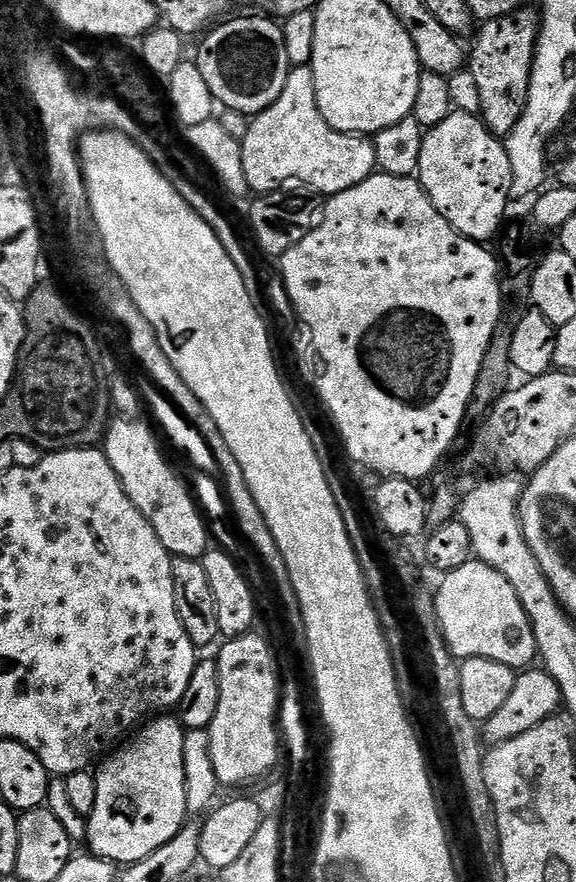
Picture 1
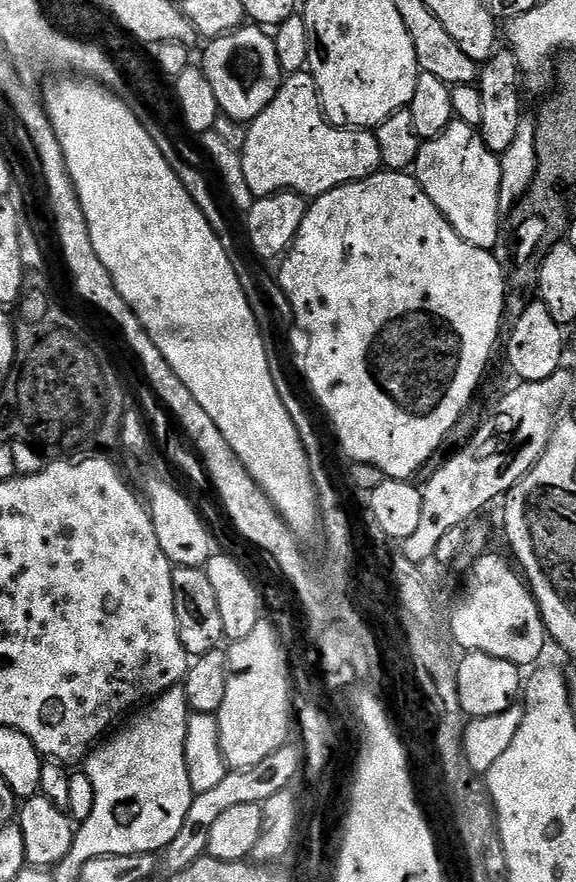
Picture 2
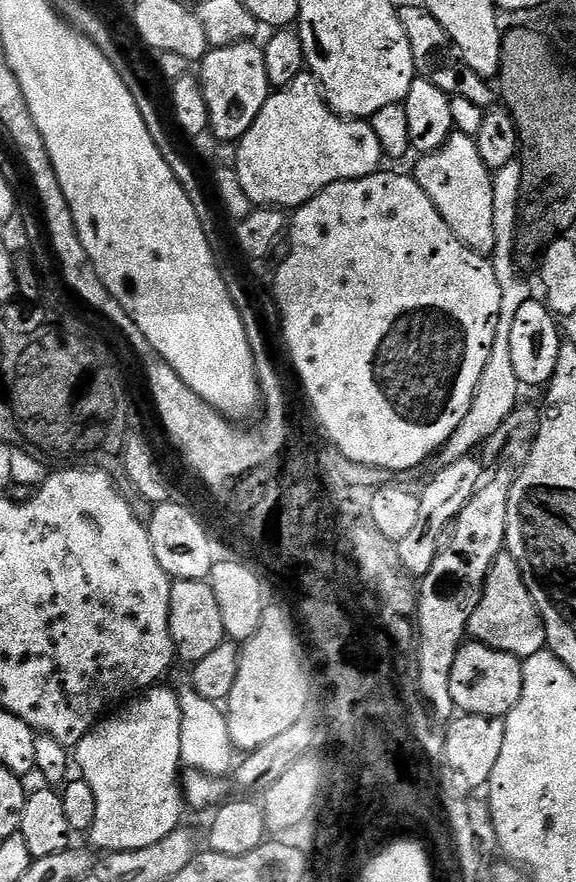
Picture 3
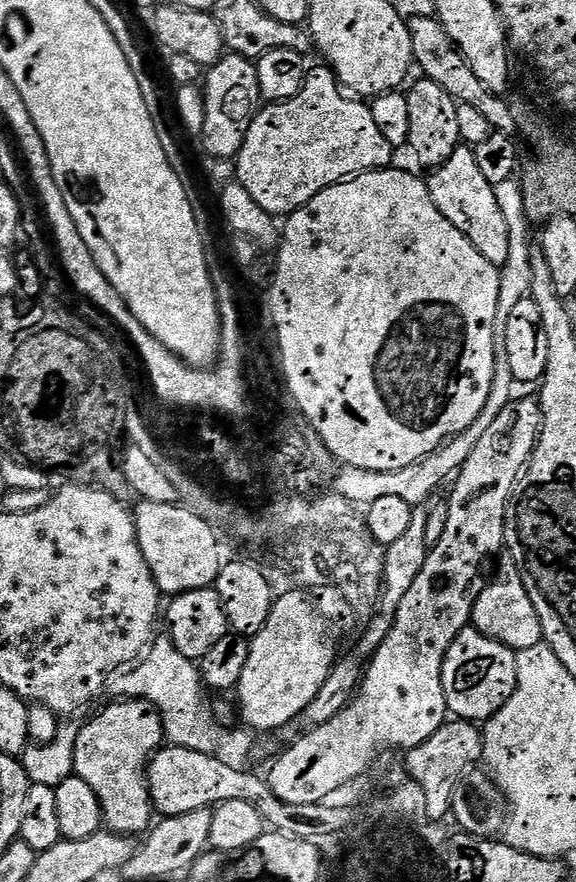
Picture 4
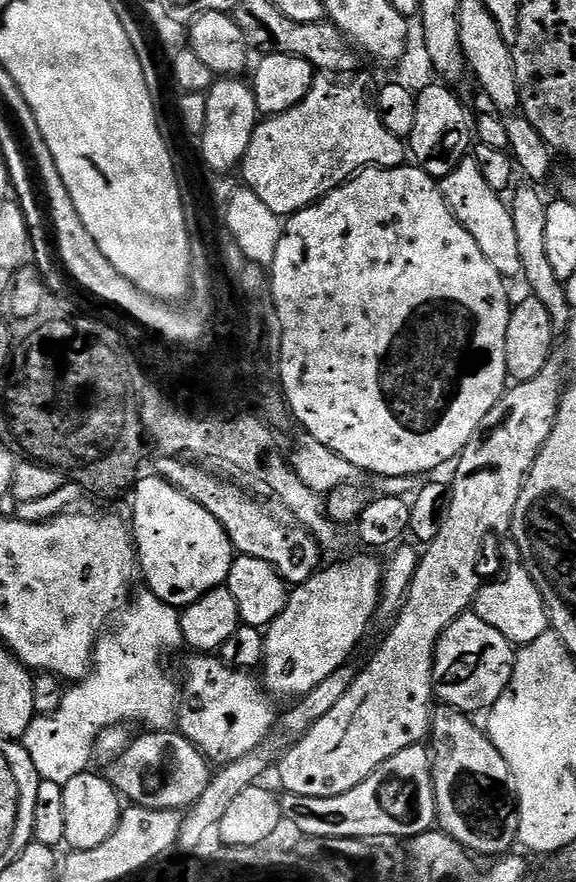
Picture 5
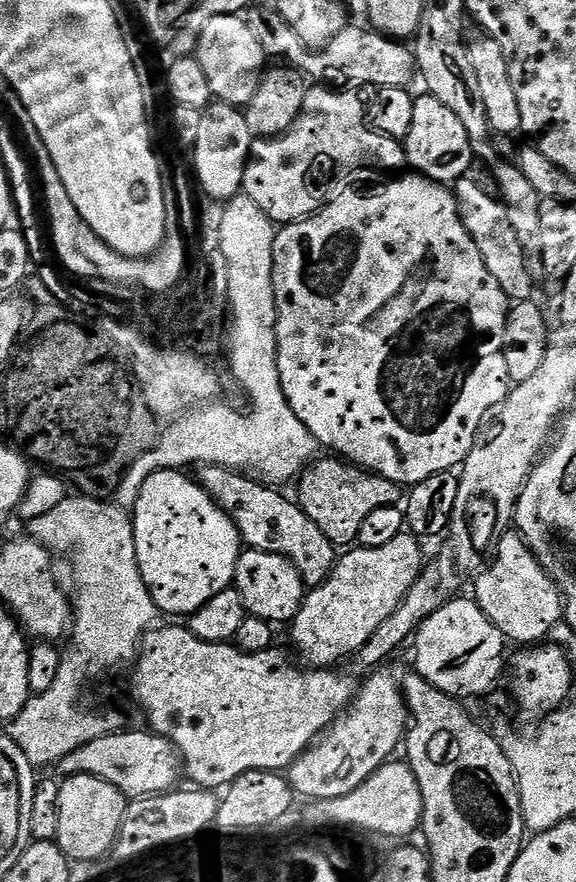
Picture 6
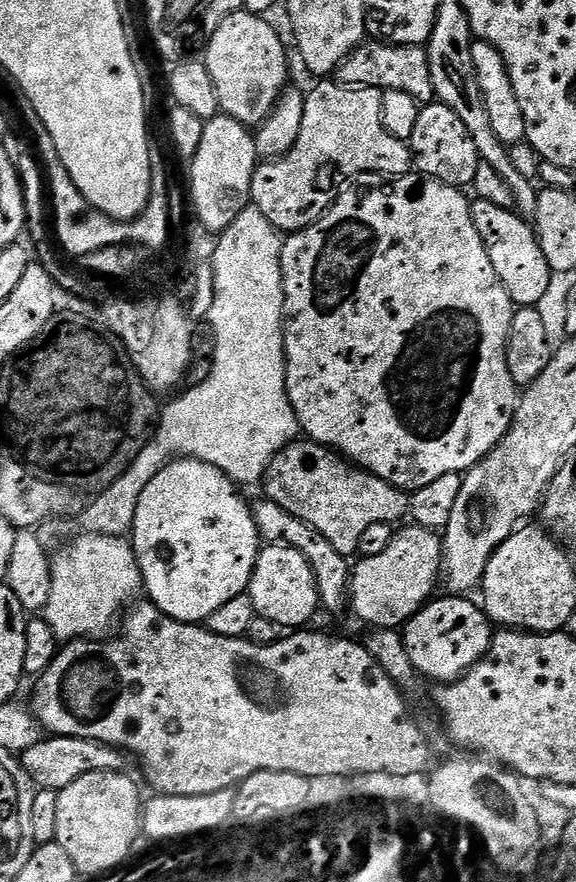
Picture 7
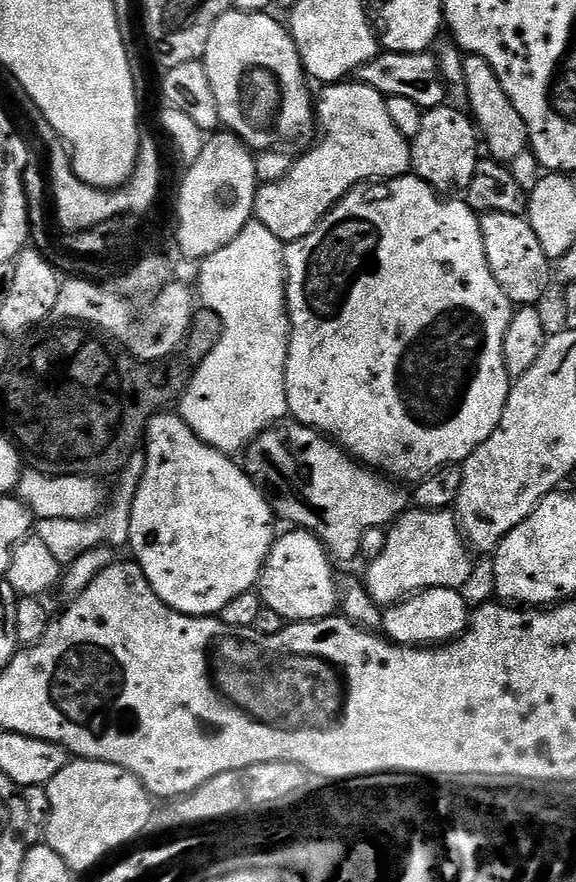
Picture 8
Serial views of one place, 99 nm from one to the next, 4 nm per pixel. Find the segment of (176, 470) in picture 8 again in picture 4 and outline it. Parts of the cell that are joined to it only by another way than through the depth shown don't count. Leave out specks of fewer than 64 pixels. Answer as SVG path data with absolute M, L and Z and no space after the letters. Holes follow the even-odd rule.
M140 502L135 505L134 519L142 554L165 597L180 596L183 592L193 592L215 585L222 563L222 548L216 543L214 534L202 518L194 517L175 503Z

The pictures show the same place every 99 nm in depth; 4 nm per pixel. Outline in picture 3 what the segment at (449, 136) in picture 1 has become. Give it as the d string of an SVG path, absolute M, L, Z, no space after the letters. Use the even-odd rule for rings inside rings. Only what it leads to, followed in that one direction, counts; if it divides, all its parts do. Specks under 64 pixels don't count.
M453 131L449 140L436 152L419 157L414 179L422 186L424 193L434 202L438 214L450 226L450 230L470 250L481 256L491 257L496 245L496 227L494 226L494 186L493 172L482 162L478 154L476 137Z

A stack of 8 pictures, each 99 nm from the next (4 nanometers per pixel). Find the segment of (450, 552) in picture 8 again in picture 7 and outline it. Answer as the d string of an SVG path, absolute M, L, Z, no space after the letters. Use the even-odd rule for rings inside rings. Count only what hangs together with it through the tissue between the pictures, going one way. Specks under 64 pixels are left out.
M411 527L401 532L399 529L386 550L357 559L351 569L350 612L373 629L399 629L407 624L417 608L428 603L436 583L441 583L444 563L441 537L431 528Z

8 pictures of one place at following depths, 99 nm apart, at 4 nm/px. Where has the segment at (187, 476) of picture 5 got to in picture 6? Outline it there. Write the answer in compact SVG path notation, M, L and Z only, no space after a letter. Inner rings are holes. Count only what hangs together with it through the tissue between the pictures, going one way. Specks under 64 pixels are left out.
M201 465L196 473L197 483L211 494L212 500L239 528L241 541L253 551L278 553L288 558L304 580L305 587L320 587L328 580L338 559L337 547L330 542L322 530L310 521L292 499L282 496L269 485L256 483L228 468Z

